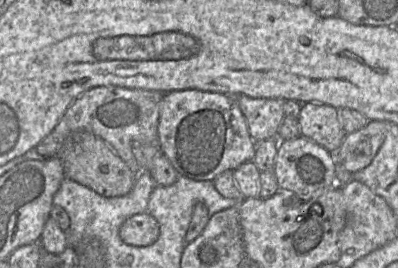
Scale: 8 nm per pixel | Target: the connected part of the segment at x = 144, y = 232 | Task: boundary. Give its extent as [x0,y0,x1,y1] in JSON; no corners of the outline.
[120,213,160,247]

